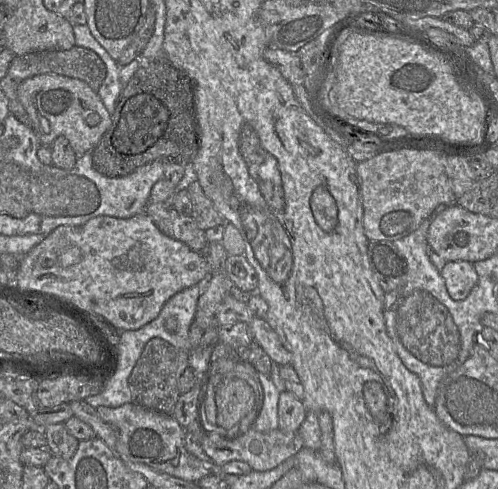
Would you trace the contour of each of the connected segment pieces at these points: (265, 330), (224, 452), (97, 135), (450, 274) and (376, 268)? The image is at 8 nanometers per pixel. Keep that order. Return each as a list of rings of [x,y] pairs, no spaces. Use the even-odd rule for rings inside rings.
[[[255,317],[247,324],[253,341],[262,347],[272,362],[280,366],[291,365],[292,354],[284,347],[278,334],[265,319]]]
[[[252,427],[245,434],[234,439],[226,439],[215,433],[204,434],[202,448],[215,465],[222,466],[230,461],[246,462],[254,471],[272,470],[304,447],[303,439],[296,432],[283,432],[275,429],[259,432]]]
[[[58,74],[36,75],[24,80],[18,86],[17,94],[42,146],[51,146],[57,137],[64,136],[78,157],[94,150],[112,124],[112,116],[98,93],[77,78]]]
[[[468,261],[447,262],[441,271],[447,291],[454,300],[464,300],[477,284],[478,274]]]
[[[368,242],[368,258],[371,269],[385,293],[405,283],[407,263],[393,242]]]

